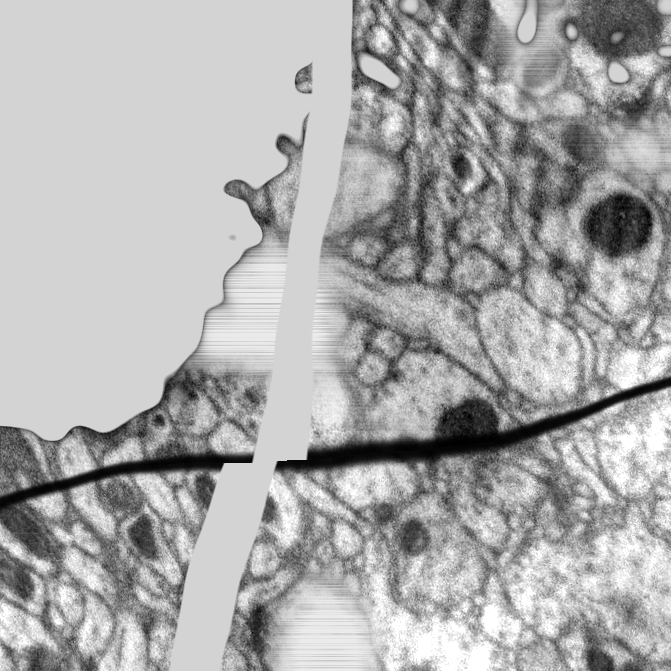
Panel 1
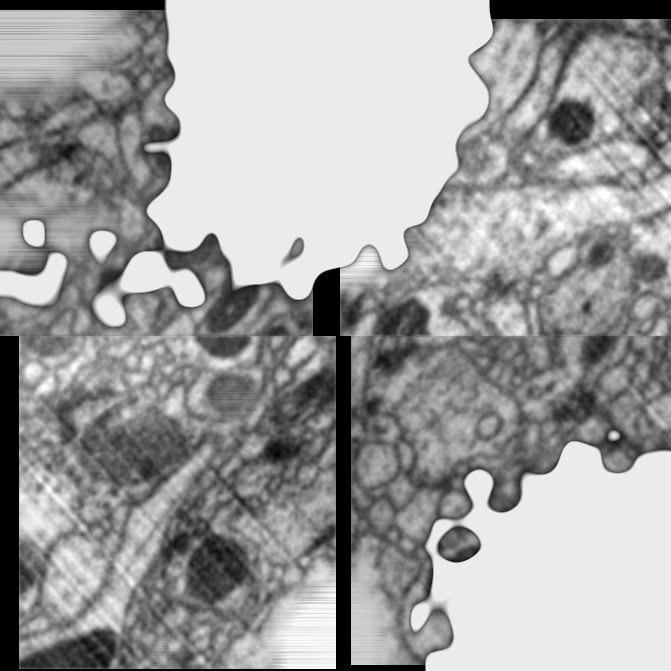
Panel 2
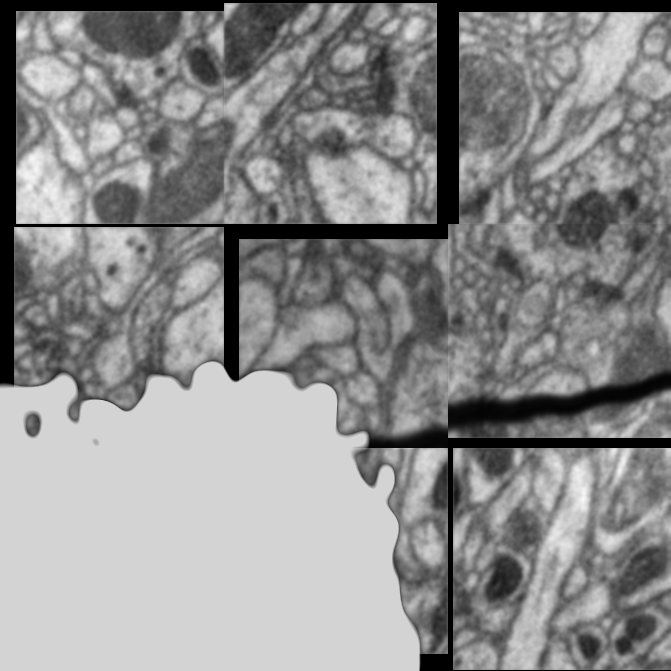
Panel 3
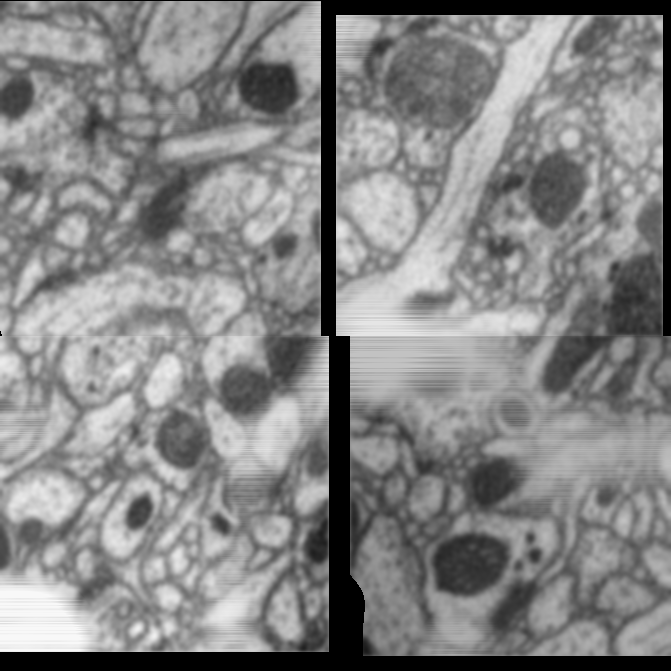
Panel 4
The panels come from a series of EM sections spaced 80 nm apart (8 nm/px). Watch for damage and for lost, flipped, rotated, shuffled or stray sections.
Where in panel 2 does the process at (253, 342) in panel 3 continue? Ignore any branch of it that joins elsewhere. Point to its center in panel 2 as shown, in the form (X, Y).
(487, 75)

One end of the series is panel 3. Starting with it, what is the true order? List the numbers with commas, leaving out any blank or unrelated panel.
3, 1, 4, 2

